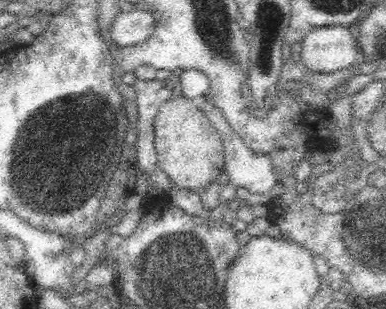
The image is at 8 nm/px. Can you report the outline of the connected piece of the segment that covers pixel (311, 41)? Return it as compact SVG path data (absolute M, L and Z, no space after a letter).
M327 25L313 28L303 39L301 64L314 73L334 73L341 69L356 69L360 47L353 28Z

